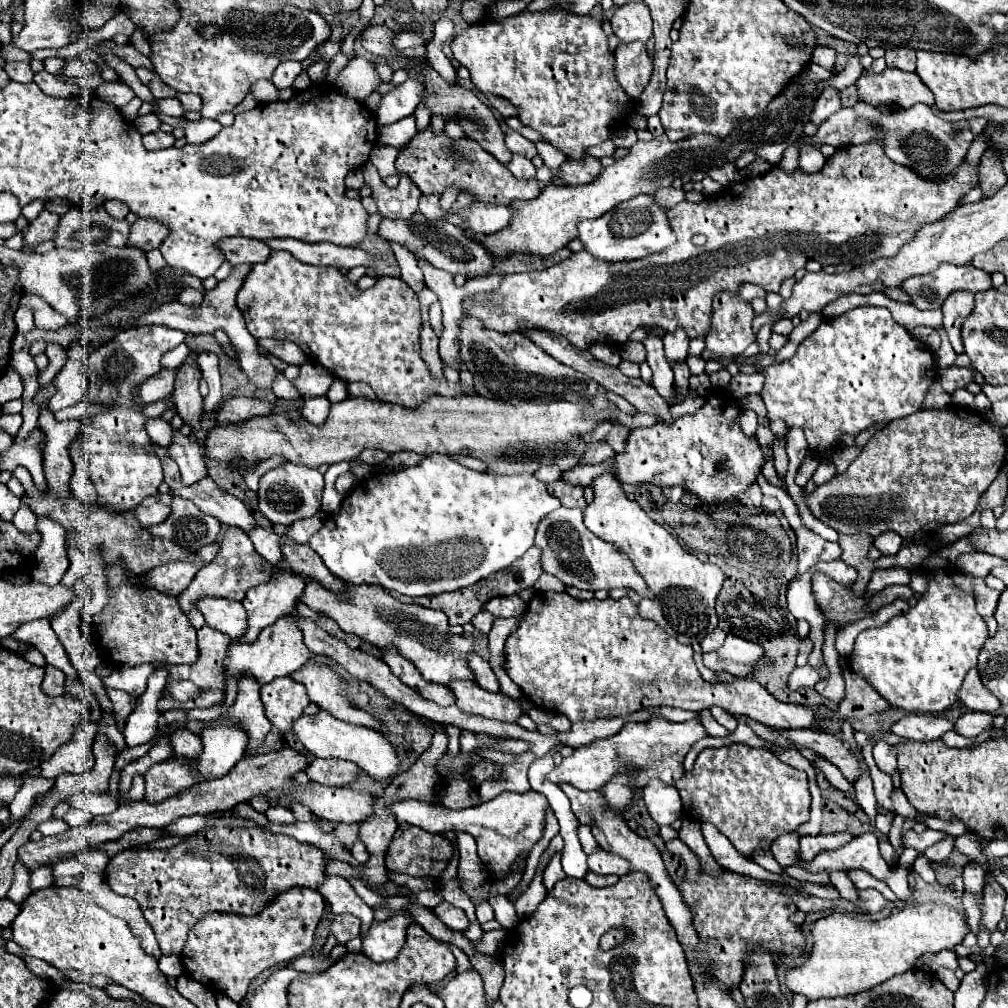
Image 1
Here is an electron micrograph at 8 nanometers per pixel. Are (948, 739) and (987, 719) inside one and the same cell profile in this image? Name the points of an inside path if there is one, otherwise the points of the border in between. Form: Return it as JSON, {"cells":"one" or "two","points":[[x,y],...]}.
{"cells":"two","points":[[954,730],[955,732],[965,737],[976,737]]}

